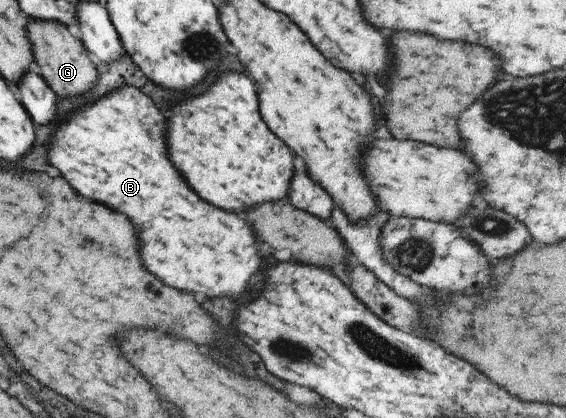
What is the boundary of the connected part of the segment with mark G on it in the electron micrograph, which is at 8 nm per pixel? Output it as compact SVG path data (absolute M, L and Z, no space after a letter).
M31 20L27 25L27 40L31 42L33 61L39 68L39 76L59 98L79 96L91 92L97 84L95 61L74 32L59 22Z

